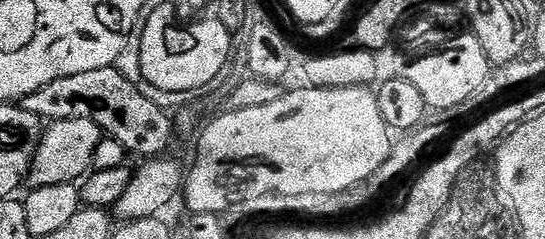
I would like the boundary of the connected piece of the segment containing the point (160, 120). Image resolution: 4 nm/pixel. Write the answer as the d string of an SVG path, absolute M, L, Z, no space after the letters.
M112 66L104 69L92 69L89 73L76 73L73 77L60 77L60 81L52 81L49 85L44 85L44 89L36 89L36 93L28 93L28 97L24 97L20 101L20 105L25 111L43 121L56 119L91 119L96 121L96 125L100 125L103 133L119 142L131 156L165 156L169 152L166 150L169 149L170 142L173 141L174 135L176 136L176 127L171 116L166 109L148 101L140 93L137 82L134 79L125 79L118 70L117 66Z

